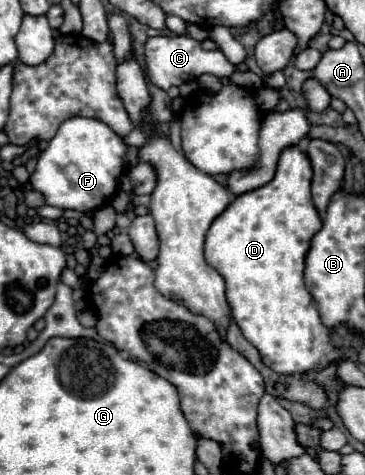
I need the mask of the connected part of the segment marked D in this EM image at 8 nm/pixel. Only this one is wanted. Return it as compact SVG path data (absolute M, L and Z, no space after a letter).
M290 146L286 148L282 154L280 154L280 160L278 160L278 170L276 170L276 176L272 182L268 182L266 186L262 188L256 188L252 192L246 192L246 194L240 194L236 196L236 200L212 222L208 234L206 234L206 244L204 244L204 258L206 262L220 272L220 276L226 280L226 298L228 298L228 304L232 308L232 318L234 322L240 326L242 334L248 338L248 342L252 342L258 352L262 354L262 360L268 368L272 368L274 372L280 372L280 374L302 374L302 372L308 372L308 370L314 370L314 368L324 368L326 364L330 364L334 358L336 358L336 350L334 346L330 344L330 330L320 322L320 316L318 316L318 308L316 308L316 302L312 300L310 292L306 290L304 286L304 260L306 260L306 254L310 250L310 238L314 238L314 234L322 228L322 220L320 220L320 214L318 210L314 208L312 204L312 198L310 198L310 178L314 176L314 170L310 170L310 158L306 158L306 152L302 152L300 148L296 146Z

